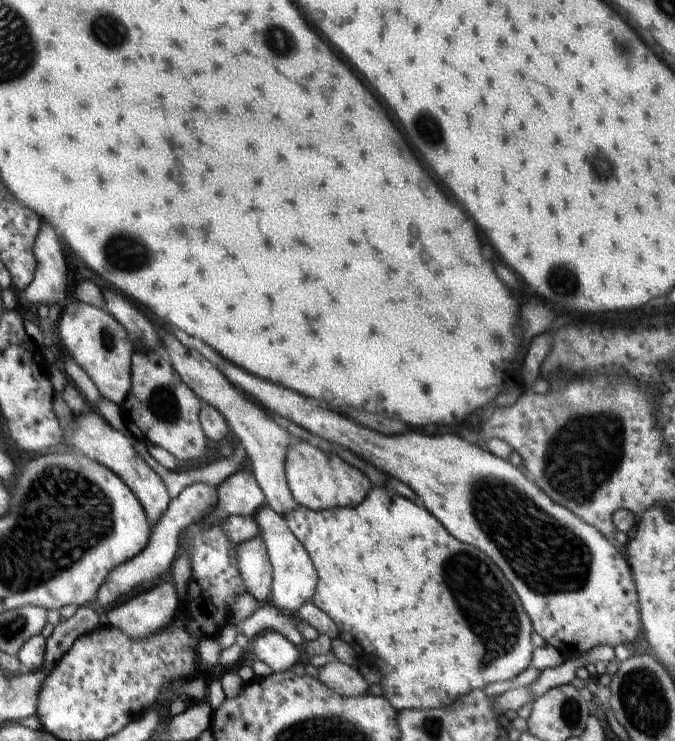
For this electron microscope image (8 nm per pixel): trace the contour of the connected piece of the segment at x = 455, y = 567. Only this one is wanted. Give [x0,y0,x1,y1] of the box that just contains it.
[283,486,533,710]

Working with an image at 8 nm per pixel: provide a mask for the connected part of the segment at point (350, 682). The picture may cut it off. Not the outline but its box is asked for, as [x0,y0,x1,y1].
[317,660,368,697]

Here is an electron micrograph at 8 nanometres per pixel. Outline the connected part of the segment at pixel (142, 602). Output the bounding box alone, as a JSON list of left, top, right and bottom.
[107,582,179,640]

